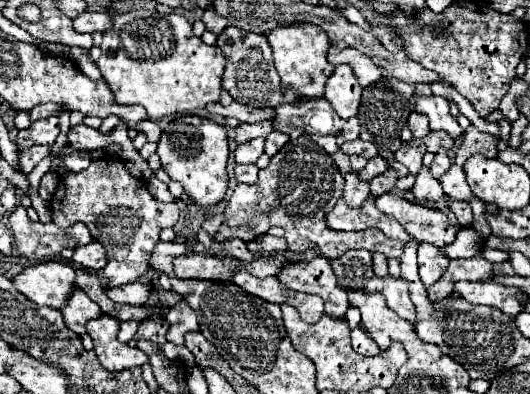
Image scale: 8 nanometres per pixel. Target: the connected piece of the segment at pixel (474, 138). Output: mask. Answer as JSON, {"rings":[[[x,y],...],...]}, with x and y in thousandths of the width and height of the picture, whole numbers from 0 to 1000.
{"rings":[[[892,317],[874,338],[870,348],[870,363],[858,383],[858,398],[855,398],[855,414],[874,424],[877,409],[889,398],[889,393],[911,393],[911,398],[934,398],[938,393],[938,353],[923,338],[908,338],[900,332]]]}

